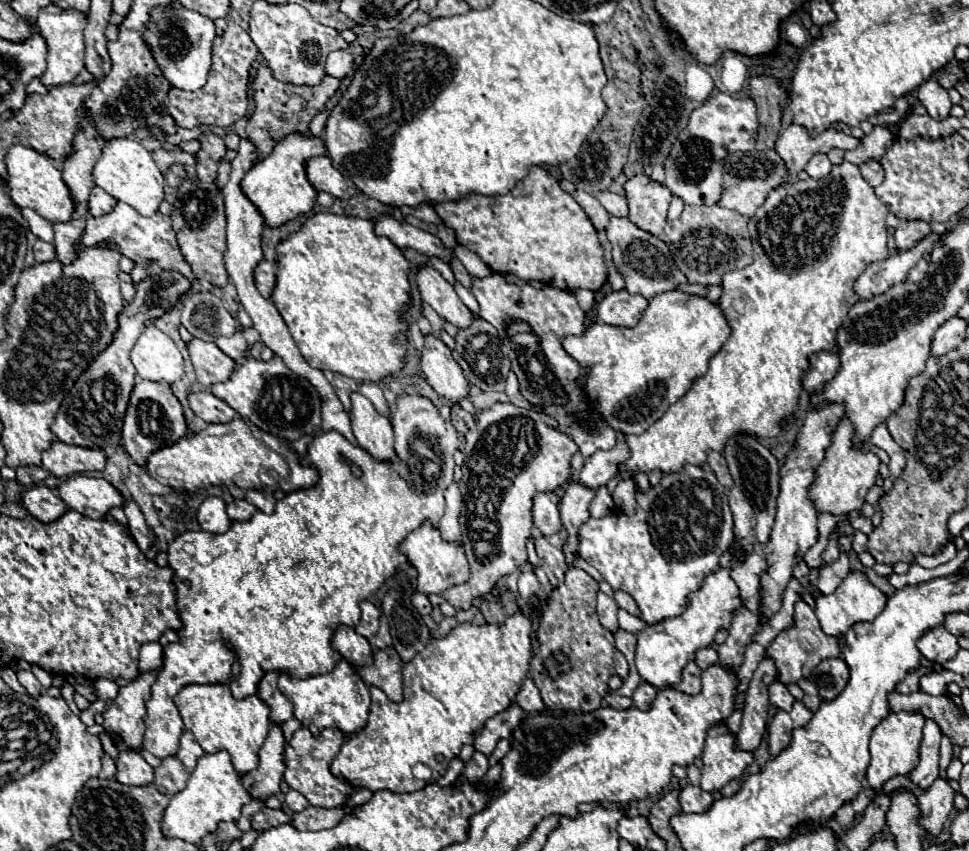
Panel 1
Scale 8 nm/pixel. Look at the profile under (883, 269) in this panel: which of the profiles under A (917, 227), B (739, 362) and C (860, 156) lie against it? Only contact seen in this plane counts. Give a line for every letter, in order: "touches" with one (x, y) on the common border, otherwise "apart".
A: touches (917, 243)
B: touches (863, 272)
C: apart

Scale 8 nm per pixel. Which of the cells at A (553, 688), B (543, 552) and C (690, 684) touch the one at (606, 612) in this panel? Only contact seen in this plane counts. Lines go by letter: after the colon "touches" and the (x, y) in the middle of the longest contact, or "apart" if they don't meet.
A: touches (598, 616)
B: apart
C: apart

